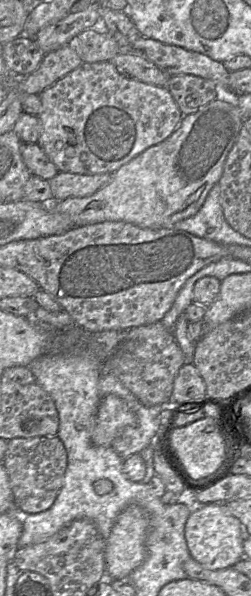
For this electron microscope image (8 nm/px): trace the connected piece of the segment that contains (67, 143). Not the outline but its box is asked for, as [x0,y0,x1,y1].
[37,61,183,175]

